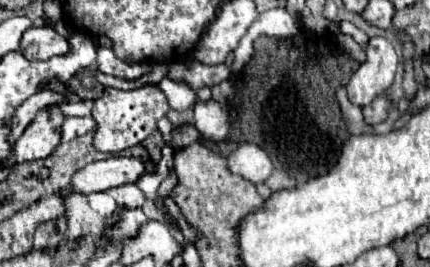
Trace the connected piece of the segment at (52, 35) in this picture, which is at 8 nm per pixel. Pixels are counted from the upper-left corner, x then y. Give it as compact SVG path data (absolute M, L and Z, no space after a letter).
M31 26L23 32L19 48L27 60L49 60L51 56L67 54L69 42L47 26L41 28Z

